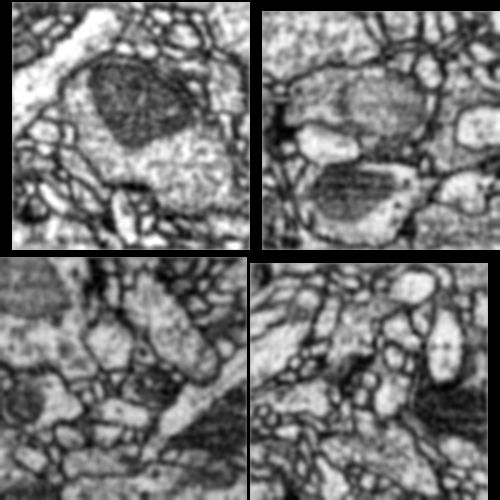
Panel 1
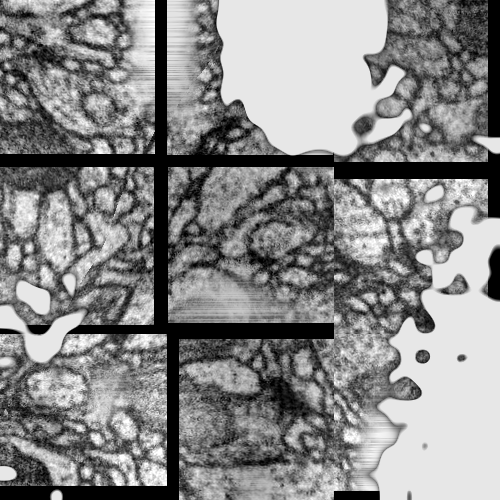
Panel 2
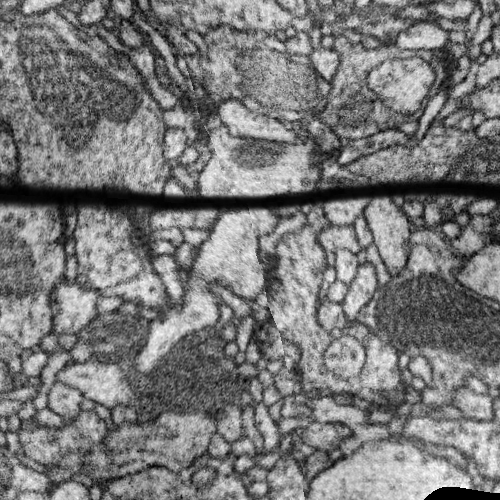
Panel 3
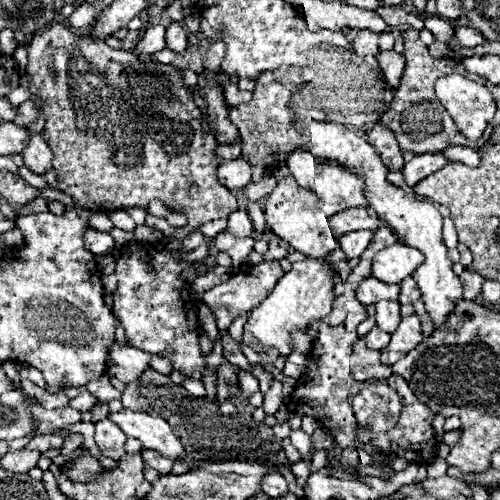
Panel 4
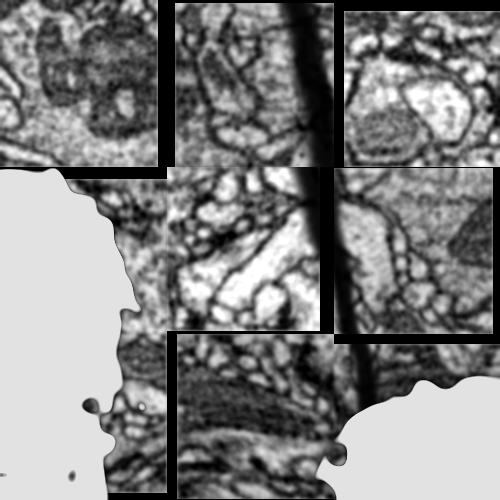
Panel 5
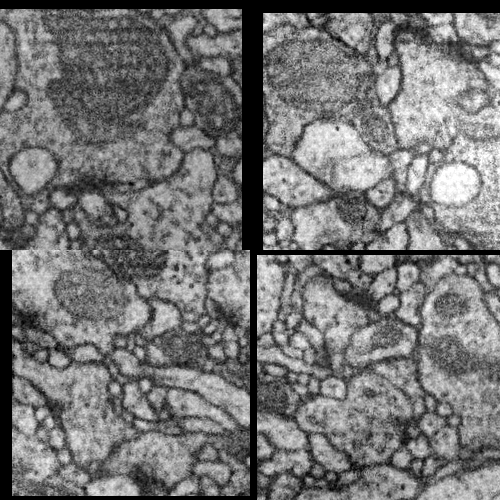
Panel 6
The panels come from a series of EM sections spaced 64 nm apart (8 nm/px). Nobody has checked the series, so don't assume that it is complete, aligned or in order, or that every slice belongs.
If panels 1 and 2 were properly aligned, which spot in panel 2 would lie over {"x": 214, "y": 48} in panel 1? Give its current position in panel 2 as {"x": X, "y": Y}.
{"x": 348, "y": 468}

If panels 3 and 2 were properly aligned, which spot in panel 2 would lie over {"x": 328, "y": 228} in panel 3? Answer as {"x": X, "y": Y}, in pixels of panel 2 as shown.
{"x": 130, "y": 216}

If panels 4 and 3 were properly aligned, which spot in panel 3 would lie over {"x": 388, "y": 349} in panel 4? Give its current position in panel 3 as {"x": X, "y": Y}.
{"x": 351, "y": 294}

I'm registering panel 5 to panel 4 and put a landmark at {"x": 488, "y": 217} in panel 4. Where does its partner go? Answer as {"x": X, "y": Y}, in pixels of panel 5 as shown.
{"x": 445, "y": 225}

